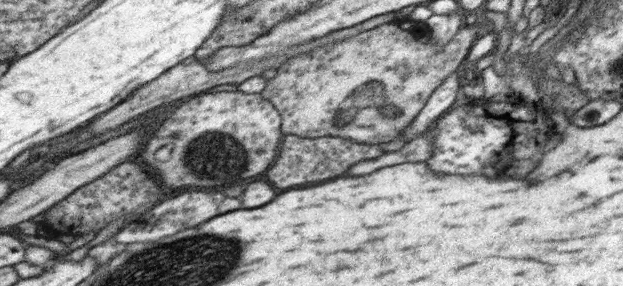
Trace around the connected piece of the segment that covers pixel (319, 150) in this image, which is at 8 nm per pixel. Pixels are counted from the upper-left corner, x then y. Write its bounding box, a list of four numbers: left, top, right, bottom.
[265,135,406,189]

